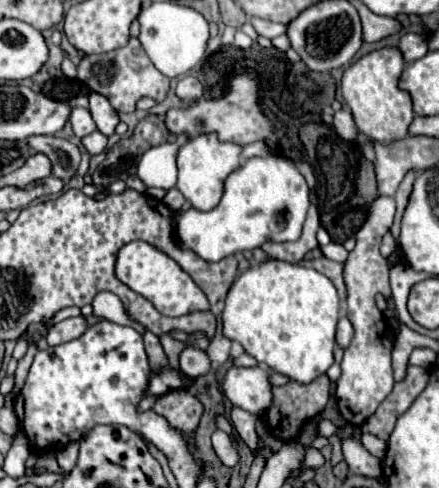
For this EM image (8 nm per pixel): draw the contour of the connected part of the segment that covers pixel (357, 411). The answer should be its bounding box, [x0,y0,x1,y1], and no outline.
[335,196,395,424]

